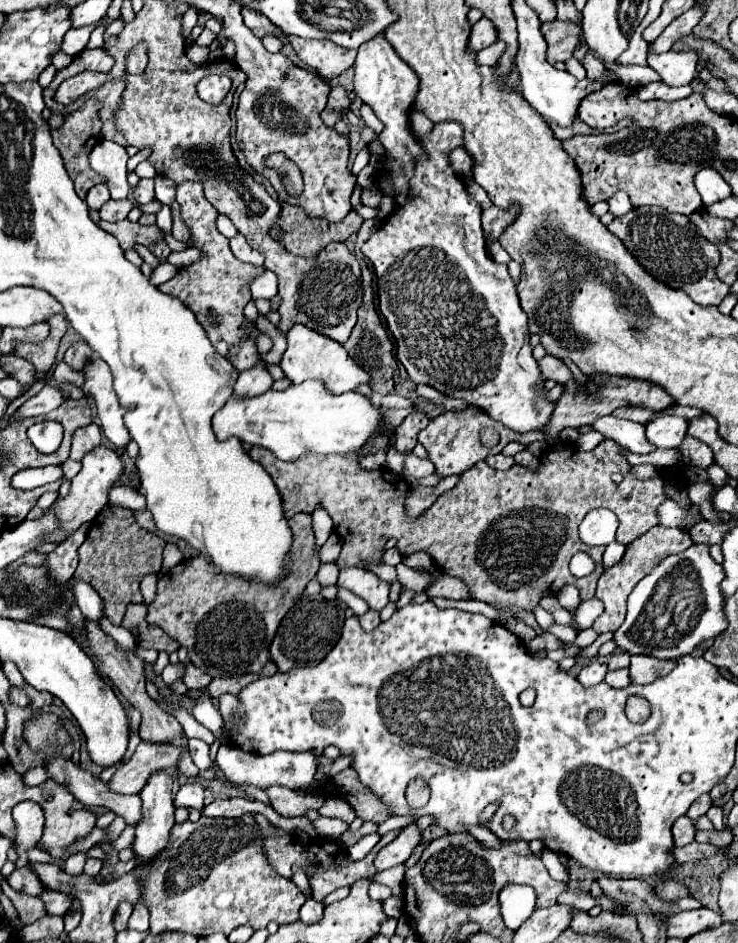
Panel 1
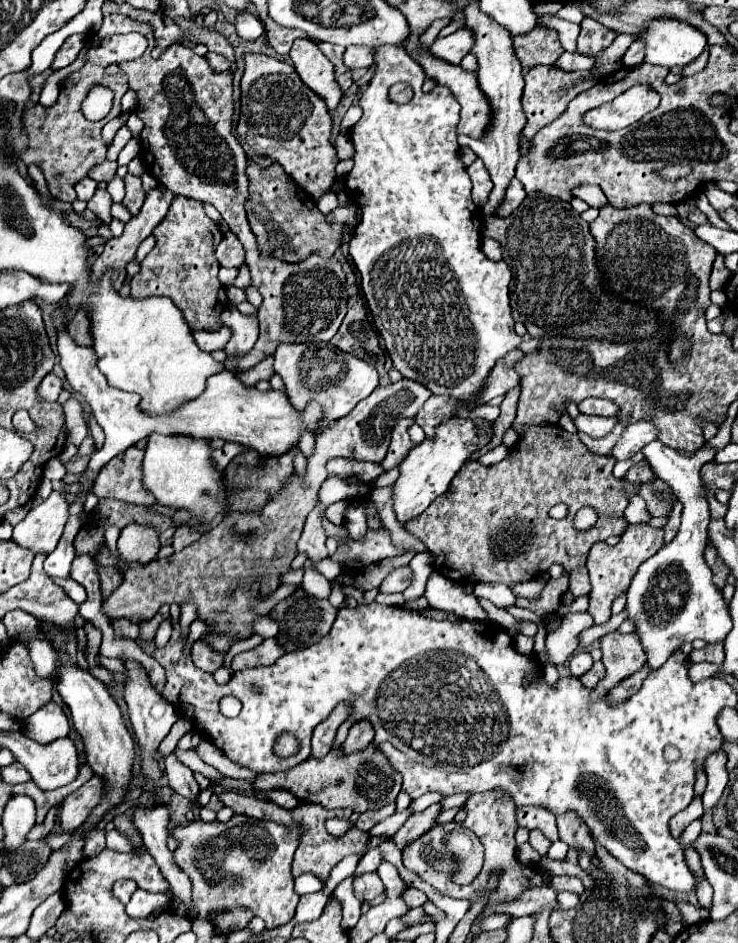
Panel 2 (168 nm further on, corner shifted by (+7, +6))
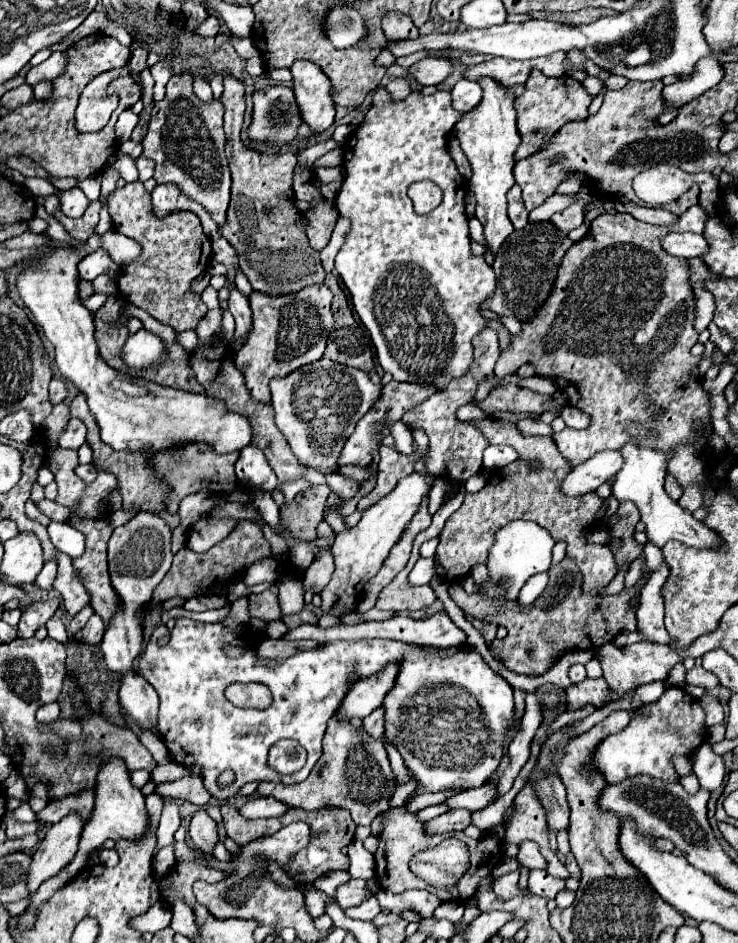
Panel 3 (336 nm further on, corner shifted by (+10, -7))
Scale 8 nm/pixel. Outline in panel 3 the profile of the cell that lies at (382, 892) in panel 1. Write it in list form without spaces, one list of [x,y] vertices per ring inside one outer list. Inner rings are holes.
[[[350,880],[350,884],[344,884],[336,892],[336,900],[338,900],[338,906],[342,910],[348,910],[352,906],[358,906],[364,900],[368,900],[370,896],[372,896],[372,892],[368,890],[366,880]]]

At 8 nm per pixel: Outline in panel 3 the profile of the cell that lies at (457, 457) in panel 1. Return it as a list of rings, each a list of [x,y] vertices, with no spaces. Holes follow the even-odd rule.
[[[412,472],[410,476],[402,478],[396,484],[396,488],[390,492],[390,496],[384,496],[374,506],[370,506],[364,512],[362,520],[354,528],[350,528],[348,532],[336,536],[336,542],[332,546],[336,570],[334,570],[332,580],[328,582],[328,586],[320,592],[320,596],[322,596],[322,610],[324,612],[340,616],[342,612],[354,608],[356,598],[362,594],[364,584],[378,574],[378,570],[382,568],[386,556],[400,542],[402,532],[408,528],[408,524],[412,522],[414,514],[418,512],[422,500],[428,498],[428,494],[434,488],[438,478],[440,476],[434,476],[434,474]]]

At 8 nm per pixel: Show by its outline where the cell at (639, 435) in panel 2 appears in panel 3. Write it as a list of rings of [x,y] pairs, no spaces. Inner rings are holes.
[[[602,450],[586,464],[574,466],[570,474],[562,482],[562,490],[572,496],[580,496],[596,490],[608,478],[614,478],[618,470],[624,466],[624,456],[618,450]]]

